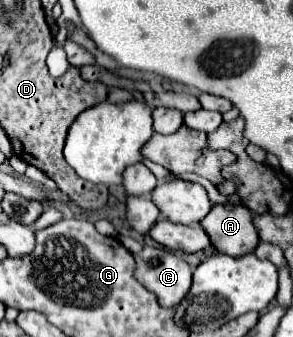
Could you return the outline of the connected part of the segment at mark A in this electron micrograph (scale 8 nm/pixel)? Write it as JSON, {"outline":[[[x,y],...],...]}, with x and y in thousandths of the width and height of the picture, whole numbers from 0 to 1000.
{"outline":[[[730,608],[683,668],[744,751],[826,763],[881,727],[860,632],[833,608]]]}

